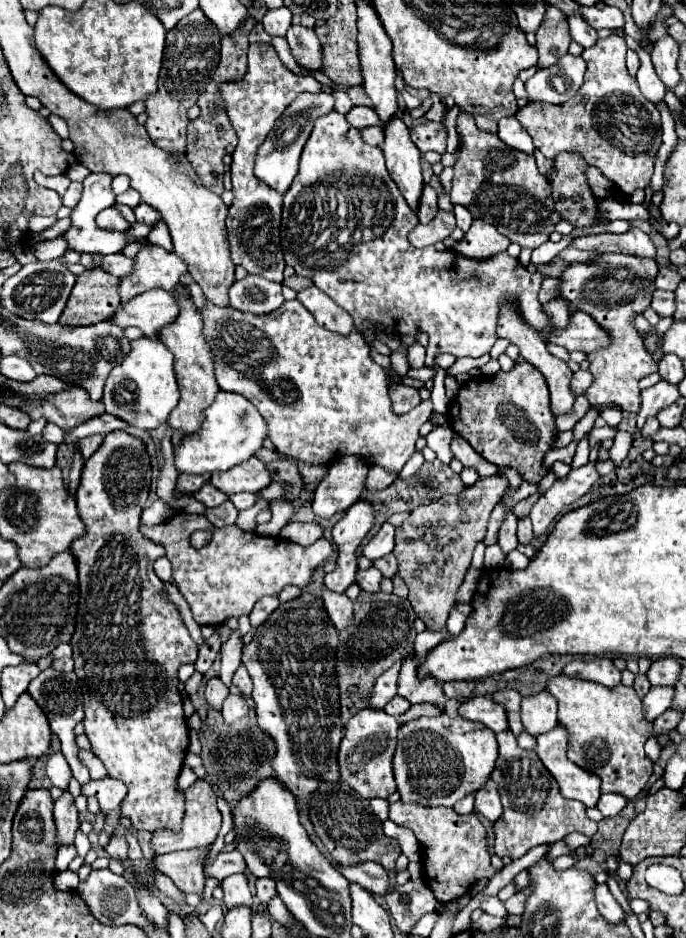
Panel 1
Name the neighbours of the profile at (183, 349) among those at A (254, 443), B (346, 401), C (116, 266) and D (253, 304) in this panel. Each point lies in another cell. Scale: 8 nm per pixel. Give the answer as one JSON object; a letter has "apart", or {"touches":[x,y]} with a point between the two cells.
{"A":{"touches":[203,416]},"B":{"touches":[209,348]},"C":"apart","D":"apart"}

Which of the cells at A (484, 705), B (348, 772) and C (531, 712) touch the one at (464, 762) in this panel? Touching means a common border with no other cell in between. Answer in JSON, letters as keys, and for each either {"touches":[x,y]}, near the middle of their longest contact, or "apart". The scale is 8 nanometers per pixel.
{"A":{"touches":[478,721]},"B":{"touches":[392,759]},"C":"apart"}

